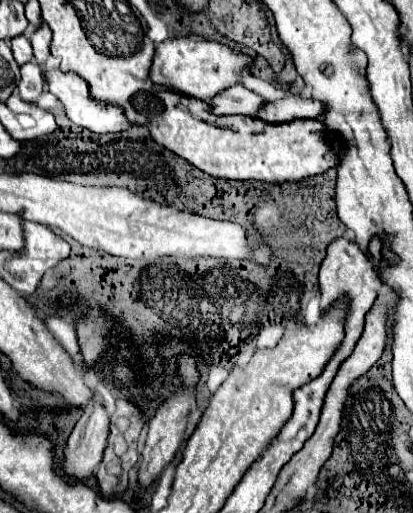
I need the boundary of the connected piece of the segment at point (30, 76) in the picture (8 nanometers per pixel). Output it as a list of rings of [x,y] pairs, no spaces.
[[[27,62],[21,66],[21,82],[19,82],[19,96],[27,102],[35,102],[37,96],[45,90],[45,76],[37,64]]]

